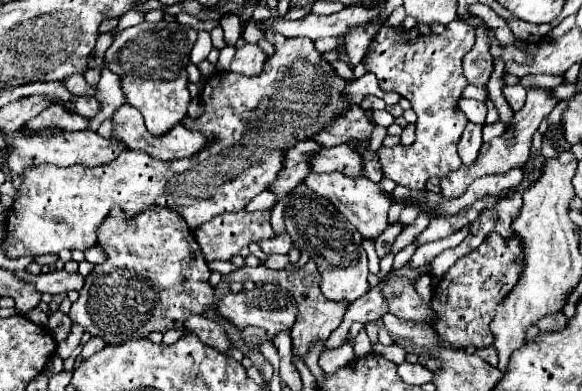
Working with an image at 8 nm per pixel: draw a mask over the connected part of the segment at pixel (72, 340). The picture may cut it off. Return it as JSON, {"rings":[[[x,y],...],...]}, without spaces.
{"rings":[[[73,324],[73,326],[71,326],[71,334],[69,334],[63,342],[59,342],[59,346],[57,346],[57,356],[61,356],[63,360],[67,360],[67,358],[71,356],[71,352],[79,346],[81,336],[83,336],[83,330],[81,330],[77,324]]]}

